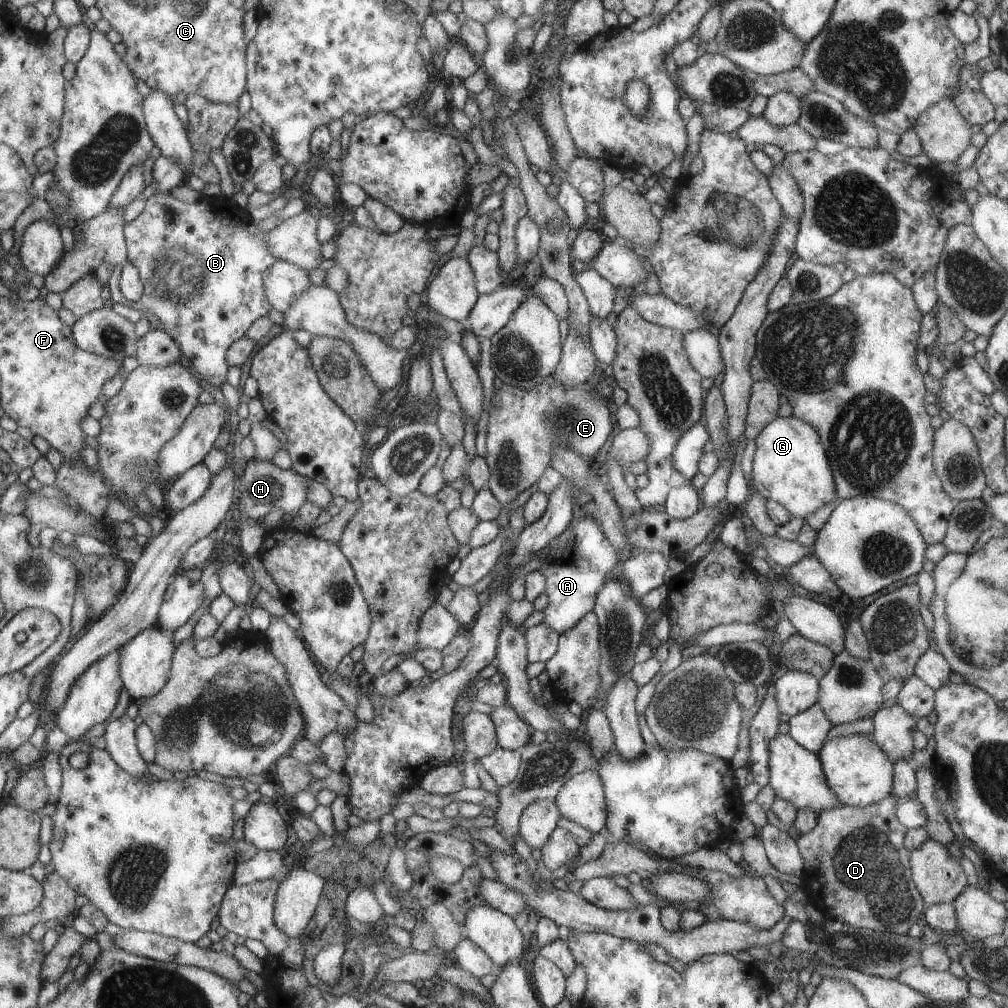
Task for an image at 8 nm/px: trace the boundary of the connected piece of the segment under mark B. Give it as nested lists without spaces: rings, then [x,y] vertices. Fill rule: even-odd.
[[[159,192],[153,193],[145,200],[144,208],[139,212],[138,217],[124,224],[123,226],[124,243],[126,246],[126,262],[129,262],[132,266],[137,268],[140,282],[142,283],[143,294],[141,298],[135,302],[125,299],[119,291],[118,282],[119,274],[121,274],[122,265],[116,264],[112,268],[111,278],[107,281],[108,289],[110,290],[110,299],[113,303],[123,304],[135,310],[139,310],[142,314],[153,314],[159,318],[161,322],[161,328],[165,331],[173,340],[178,344],[178,348],[181,354],[192,362],[193,368],[196,373],[199,374],[209,386],[221,386],[221,383],[226,382],[226,374],[228,371],[227,363],[225,362],[225,351],[233,342],[239,340],[239,338],[245,335],[246,330],[251,326],[254,320],[267,315],[269,309],[272,307],[267,298],[265,298],[265,292],[263,292],[263,272],[276,261],[276,258],[271,256],[269,248],[265,246],[263,238],[265,238],[265,232],[261,232],[257,228],[257,222],[253,220],[247,210],[241,210],[237,208],[237,203],[231,198],[221,196],[220,198],[203,195],[200,199],[193,203],[184,203],[175,199],[170,194],[159,194]]]

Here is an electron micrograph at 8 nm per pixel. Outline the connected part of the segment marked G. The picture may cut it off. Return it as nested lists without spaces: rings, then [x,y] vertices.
[[[791,415],[775,417],[761,429],[754,443],[752,486],[761,498],[778,502],[792,517],[801,520],[819,510],[823,504],[838,499],[825,449],[810,424]]]

